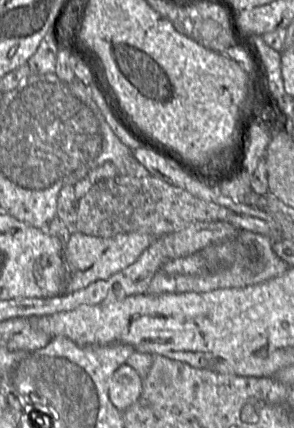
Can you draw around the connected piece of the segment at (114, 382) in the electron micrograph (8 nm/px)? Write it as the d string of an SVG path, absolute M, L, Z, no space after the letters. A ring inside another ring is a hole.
M124 363L109 381L109 399L120 411L126 411L142 393L143 379L129 365Z

